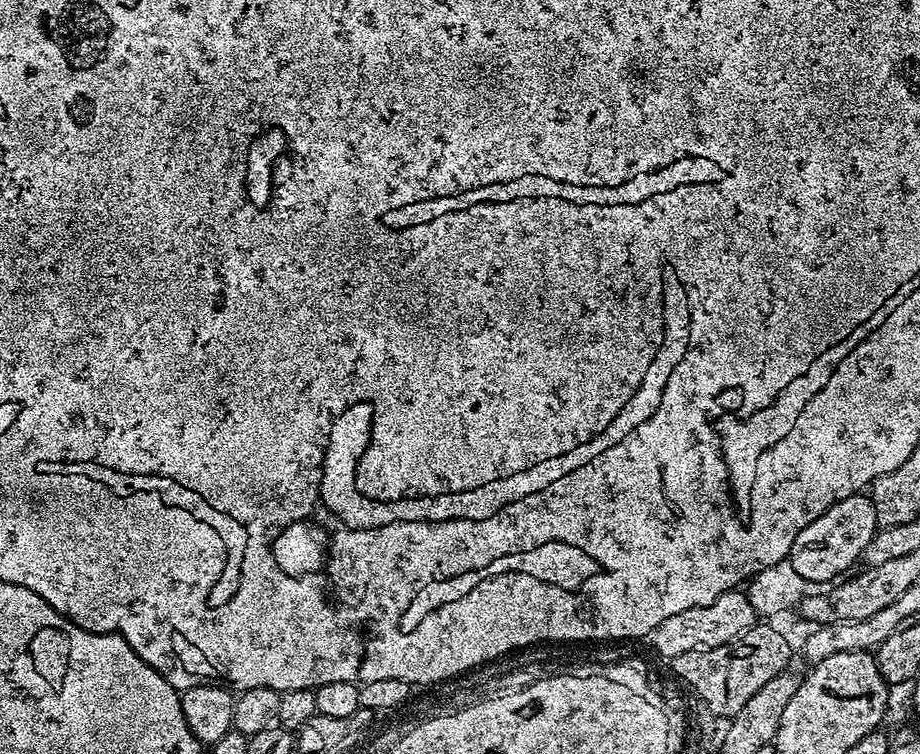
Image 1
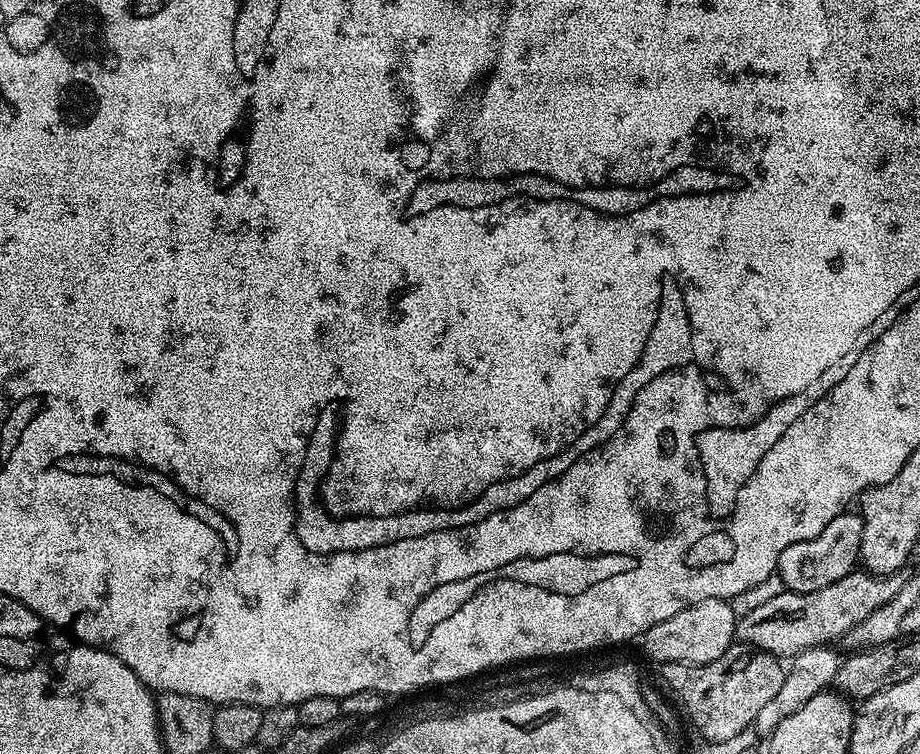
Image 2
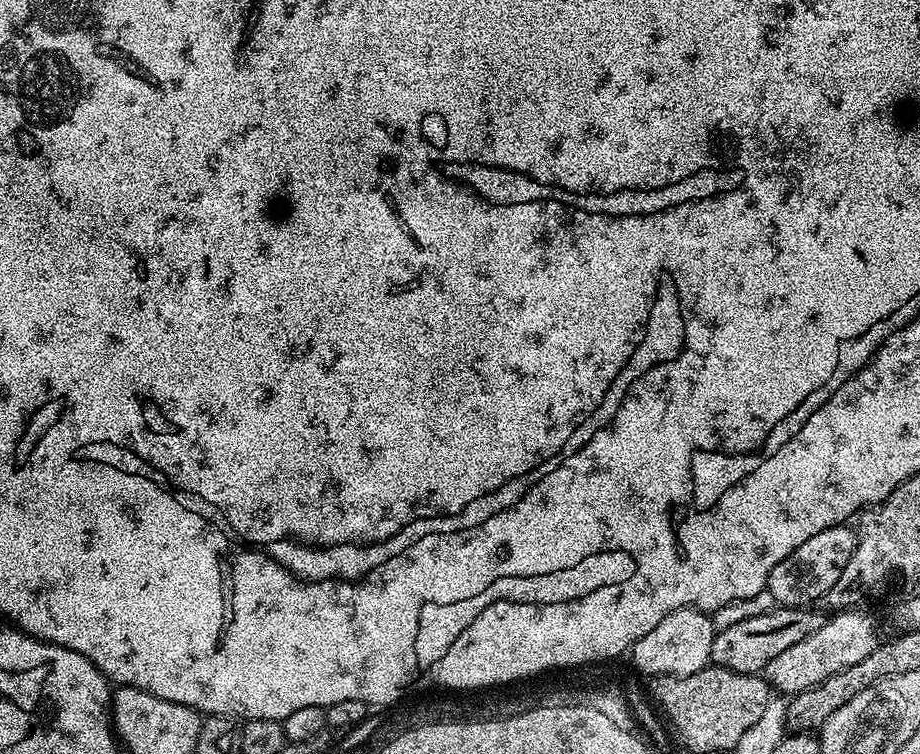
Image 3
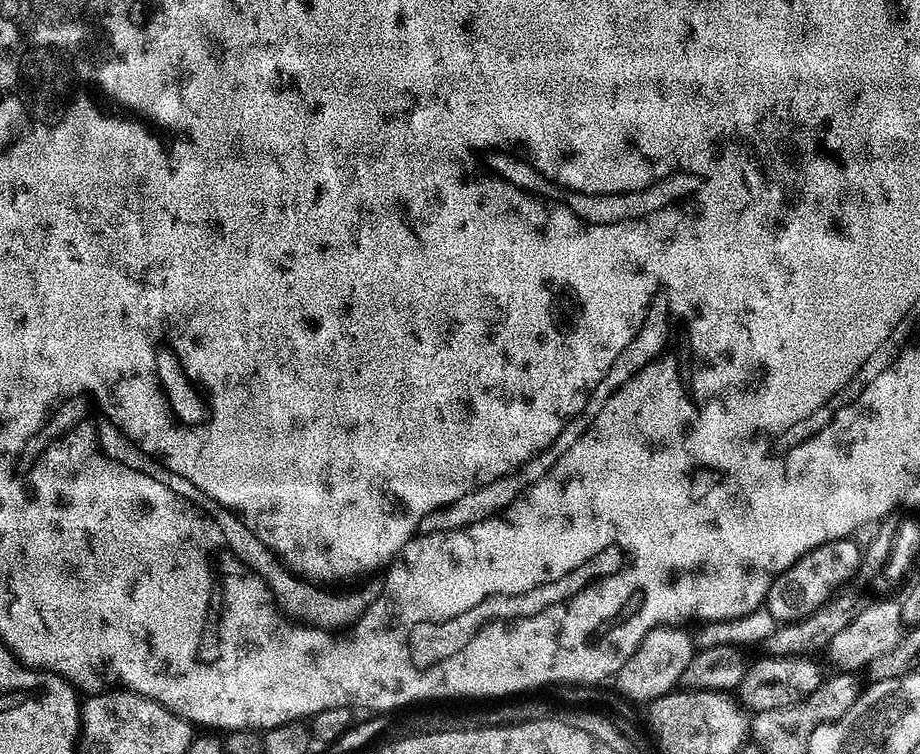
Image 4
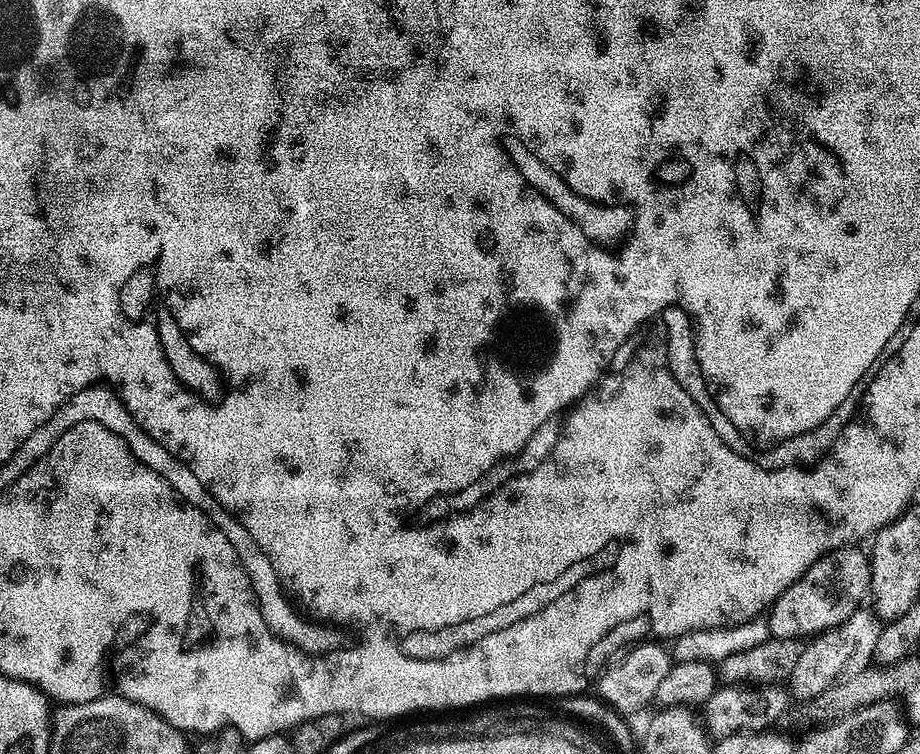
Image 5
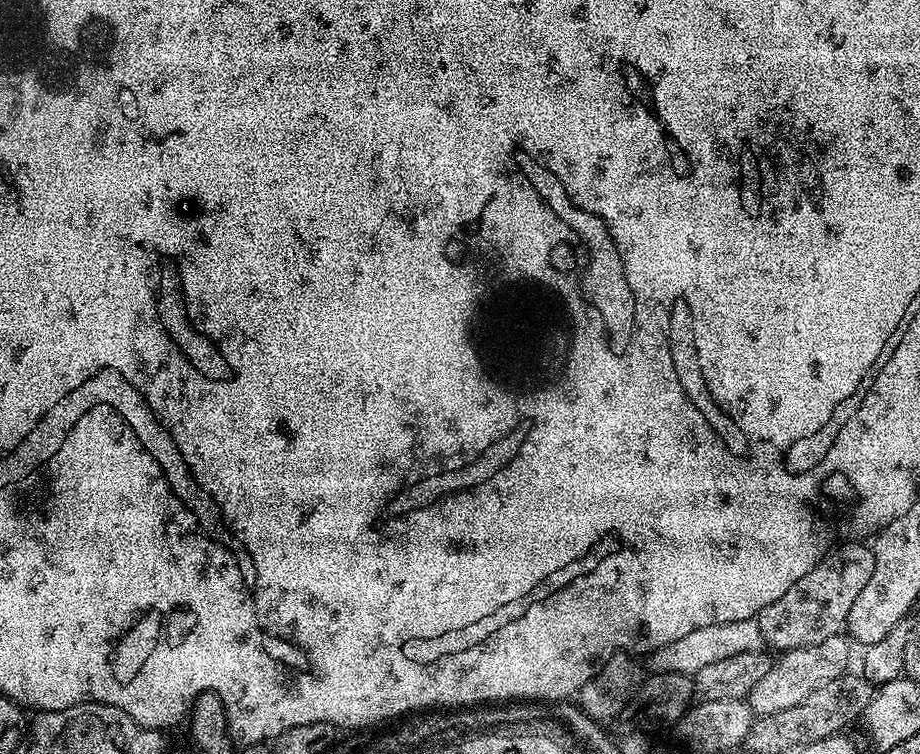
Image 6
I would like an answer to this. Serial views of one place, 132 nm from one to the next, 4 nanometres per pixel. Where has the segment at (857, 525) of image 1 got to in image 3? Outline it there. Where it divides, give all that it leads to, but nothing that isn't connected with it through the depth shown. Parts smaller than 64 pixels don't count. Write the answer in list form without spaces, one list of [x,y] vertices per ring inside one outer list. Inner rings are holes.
[[[837,526],[822,530],[822,534],[814,534],[814,538],[806,538],[802,546],[795,548],[768,575],[766,591],[772,595],[781,608],[808,608],[815,602],[823,601],[824,595],[842,578],[842,570],[846,570],[846,562],[850,562],[850,554],[854,554],[857,533],[848,526]]]

